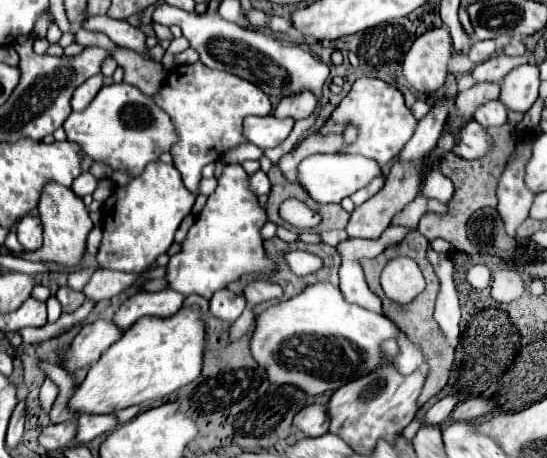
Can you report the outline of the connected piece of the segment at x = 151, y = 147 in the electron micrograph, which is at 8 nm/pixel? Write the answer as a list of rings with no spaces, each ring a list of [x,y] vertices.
[[[111,84],[111,86],[103,86],[99,90],[99,94],[95,96],[95,100],[83,110],[83,112],[71,112],[69,118],[63,124],[65,132],[67,132],[67,140],[81,144],[83,152],[89,154],[93,160],[107,164],[113,170],[125,170],[129,176],[139,176],[143,172],[143,168],[157,160],[163,152],[169,152],[171,146],[177,142],[177,132],[173,128],[173,122],[169,120],[167,112],[163,112],[151,96],[143,94],[139,88],[131,86],[131,84]]]

